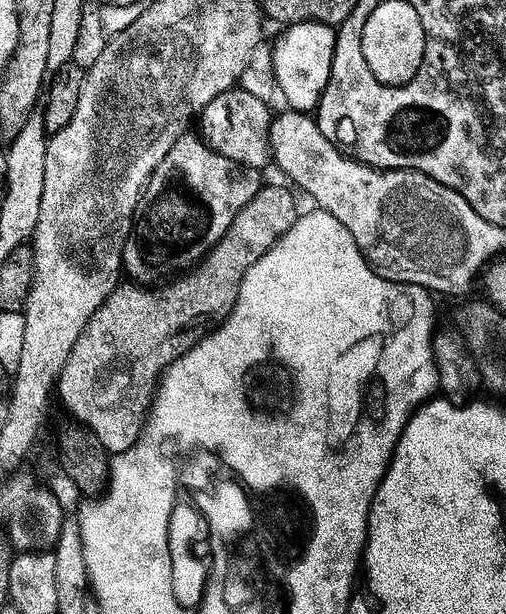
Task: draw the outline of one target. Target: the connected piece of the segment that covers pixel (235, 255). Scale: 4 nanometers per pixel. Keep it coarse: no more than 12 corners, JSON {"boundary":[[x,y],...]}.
{"boundary":[[263,186],[200,265],[115,287],[56,391],[111,456],[296,225]]}

